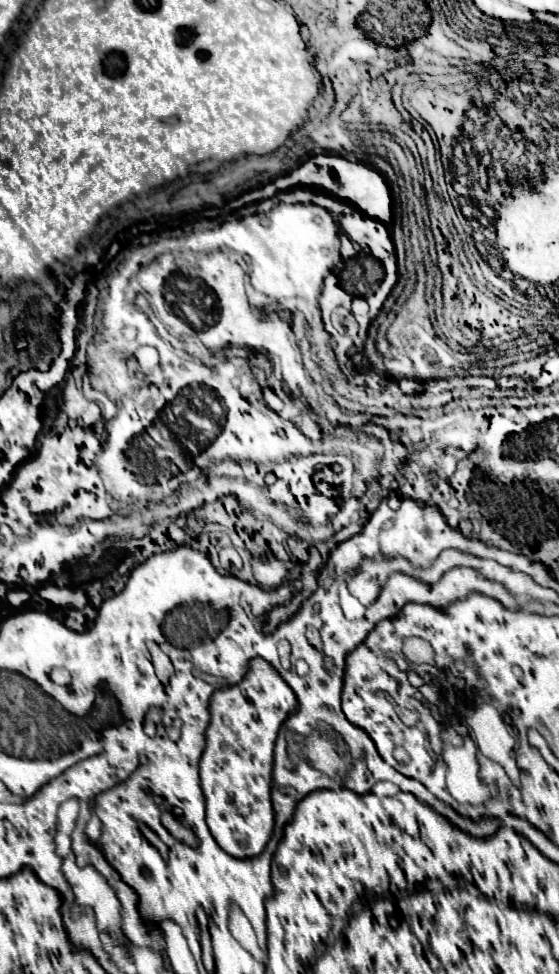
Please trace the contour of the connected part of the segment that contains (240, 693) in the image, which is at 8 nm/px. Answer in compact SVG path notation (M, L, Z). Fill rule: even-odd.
M262 658L250 662L244 680L232 688L216 690L210 702L210 726L206 730L206 750L200 758L200 780L206 796L206 824L218 846L232 858L254 858L266 848L274 828L274 808L270 802L272 786L272 750L284 720L296 710L298 700L280 674Z

